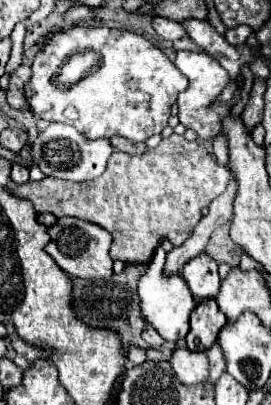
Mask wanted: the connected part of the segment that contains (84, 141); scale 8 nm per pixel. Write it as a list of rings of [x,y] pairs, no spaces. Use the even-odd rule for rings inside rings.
[[[49,124],[37,140],[31,144],[31,156],[33,162],[47,174],[63,180],[73,180],[73,182],[85,182],[85,180],[95,180],[97,176],[103,174],[107,168],[107,160],[113,154],[113,146],[109,140],[89,140],[81,132],[73,130],[69,124]]]

